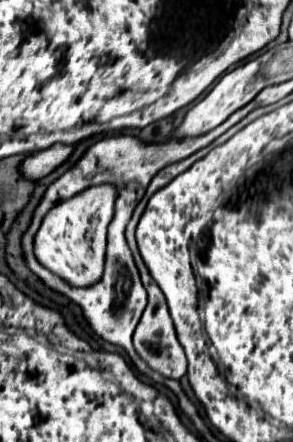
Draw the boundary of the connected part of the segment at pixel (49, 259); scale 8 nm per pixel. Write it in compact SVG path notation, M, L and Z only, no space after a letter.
M101 184L101 186L91 186L81 194L53 206L43 218L43 224L39 226L33 240L33 250L39 264L51 270L61 280L65 280L71 288L95 286L103 276L107 230L103 230L103 236L91 236L91 238L87 236L87 230L91 228L93 216L99 216L101 220L109 216L109 212L105 212L105 204L115 204L115 198L117 198L117 186Z

